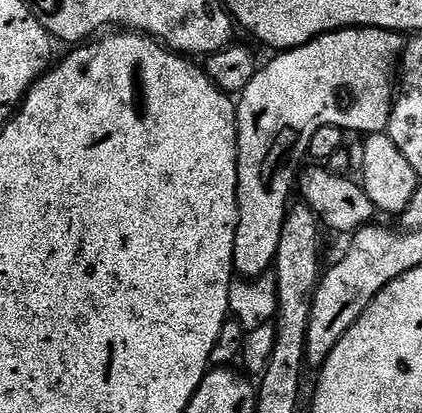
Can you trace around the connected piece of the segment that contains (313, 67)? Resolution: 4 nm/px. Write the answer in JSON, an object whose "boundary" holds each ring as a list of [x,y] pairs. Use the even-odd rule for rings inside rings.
{"boundary":[[[347,27],[343,31],[331,31],[327,35],[319,35],[313,41],[309,41],[300,47],[294,47],[291,51],[276,54],[276,59],[264,62],[259,72],[245,85],[243,94],[237,99],[237,126],[239,128],[239,160],[237,161],[237,205],[239,206],[239,220],[237,221],[237,237],[234,238],[234,267],[236,274],[243,279],[253,280],[262,278],[273,266],[280,244],[281,229],[285,225],[289,204],[292,202],[293,192],[297,187],[297,176],[304,166],[303,159],[308,158],[307,150],[309,141],[317,133],[317,129],[325,129],[325,125],[339,127],[344,133],[360,131],[360,136],[377,135],[386,132],[391,120],[391,108],[393,106],[393,92],[397,87],[397,64],[403,54],[404,36],[397,31],[386,31],[376,27]]]}

